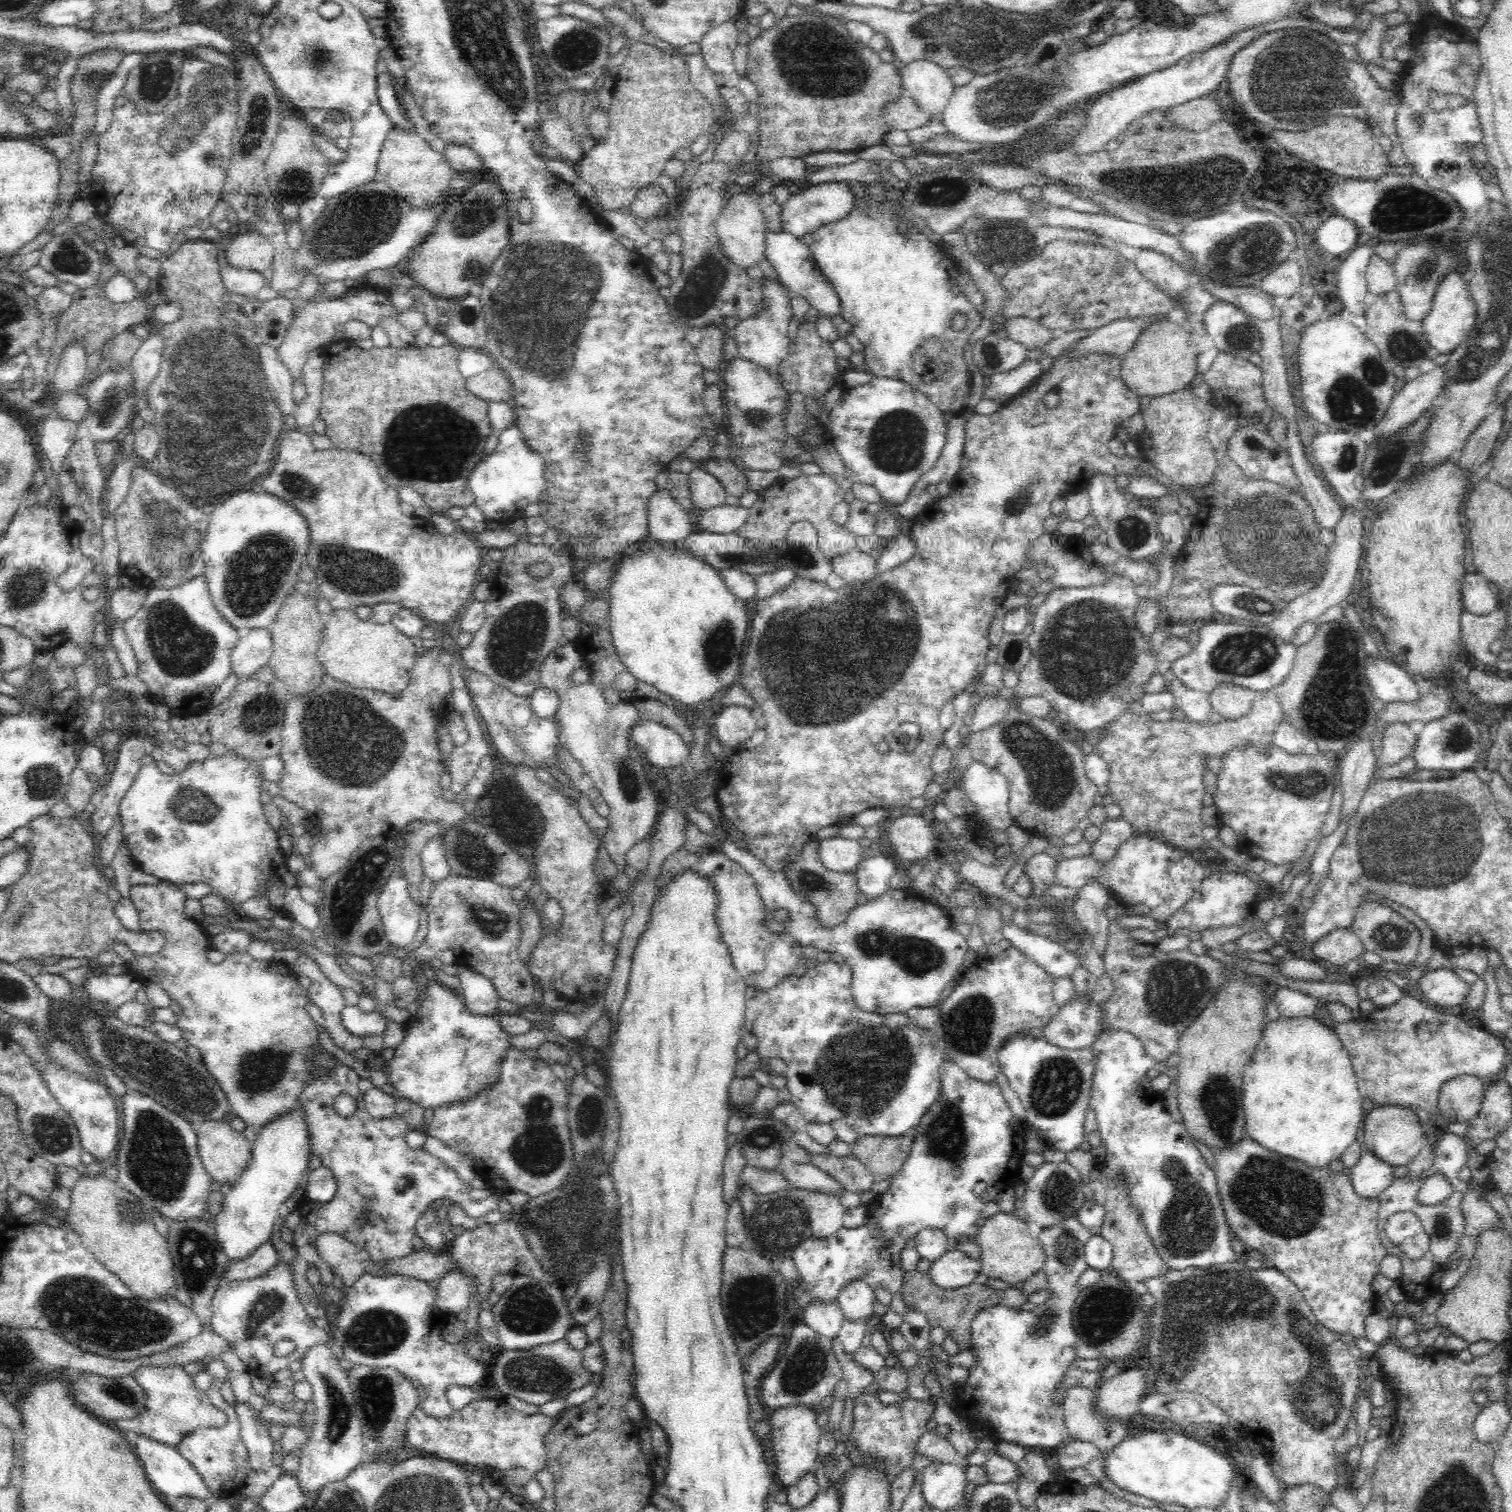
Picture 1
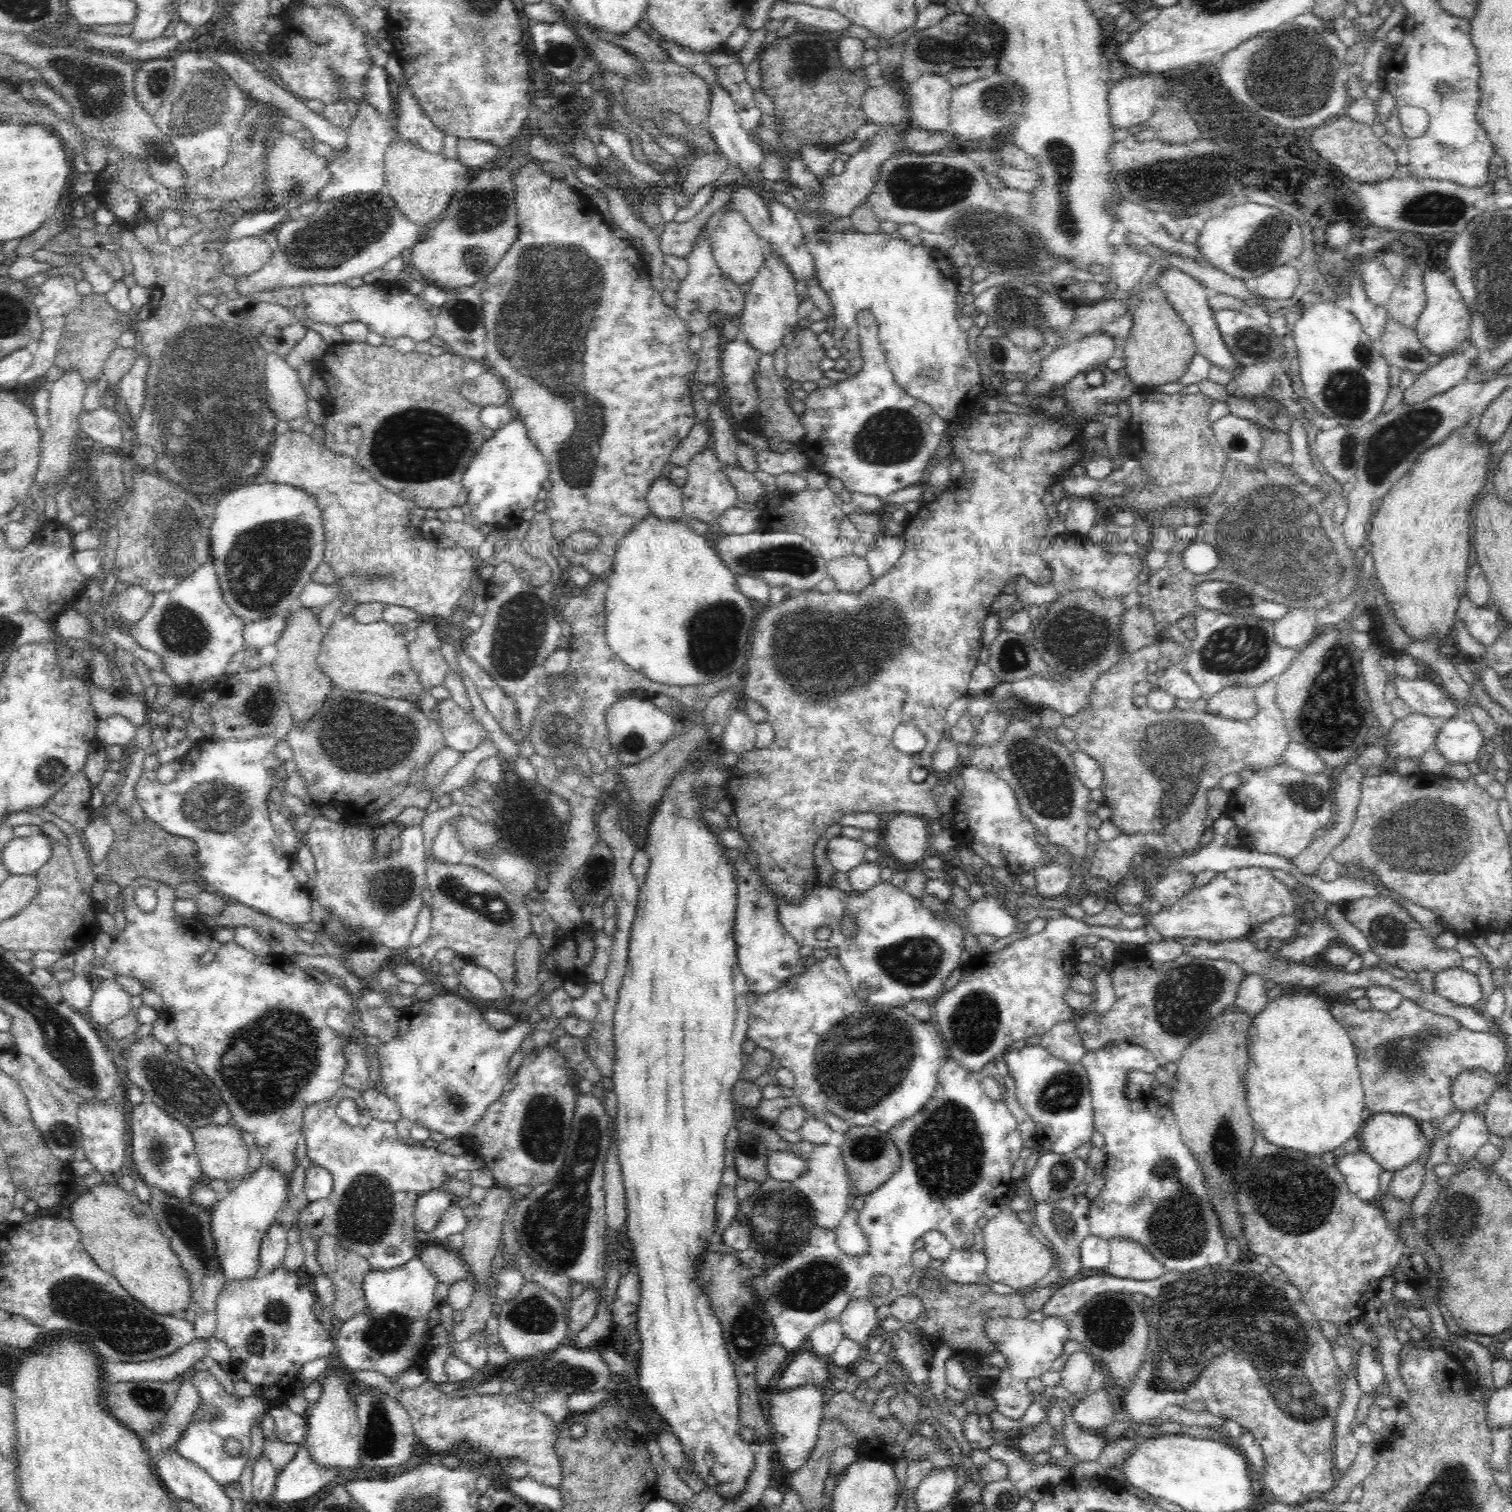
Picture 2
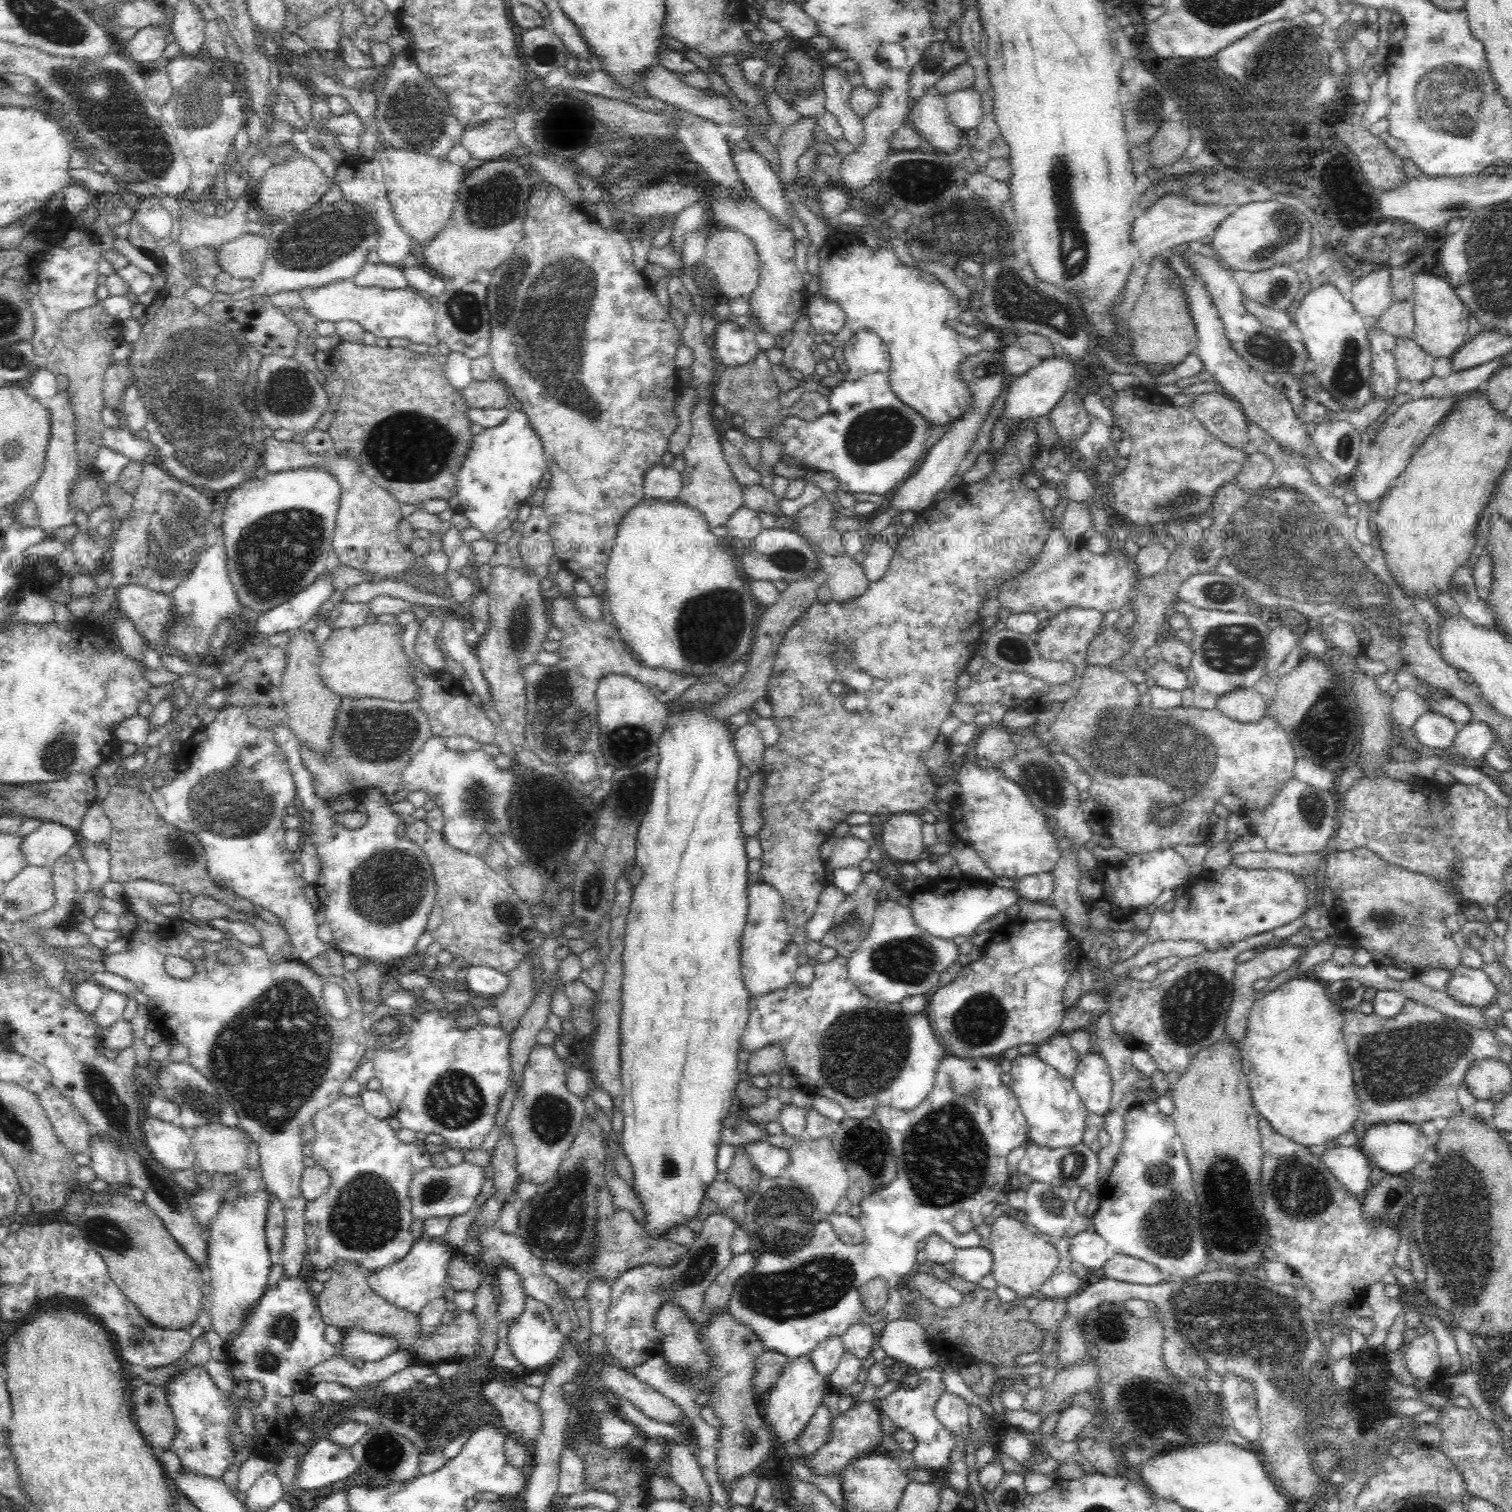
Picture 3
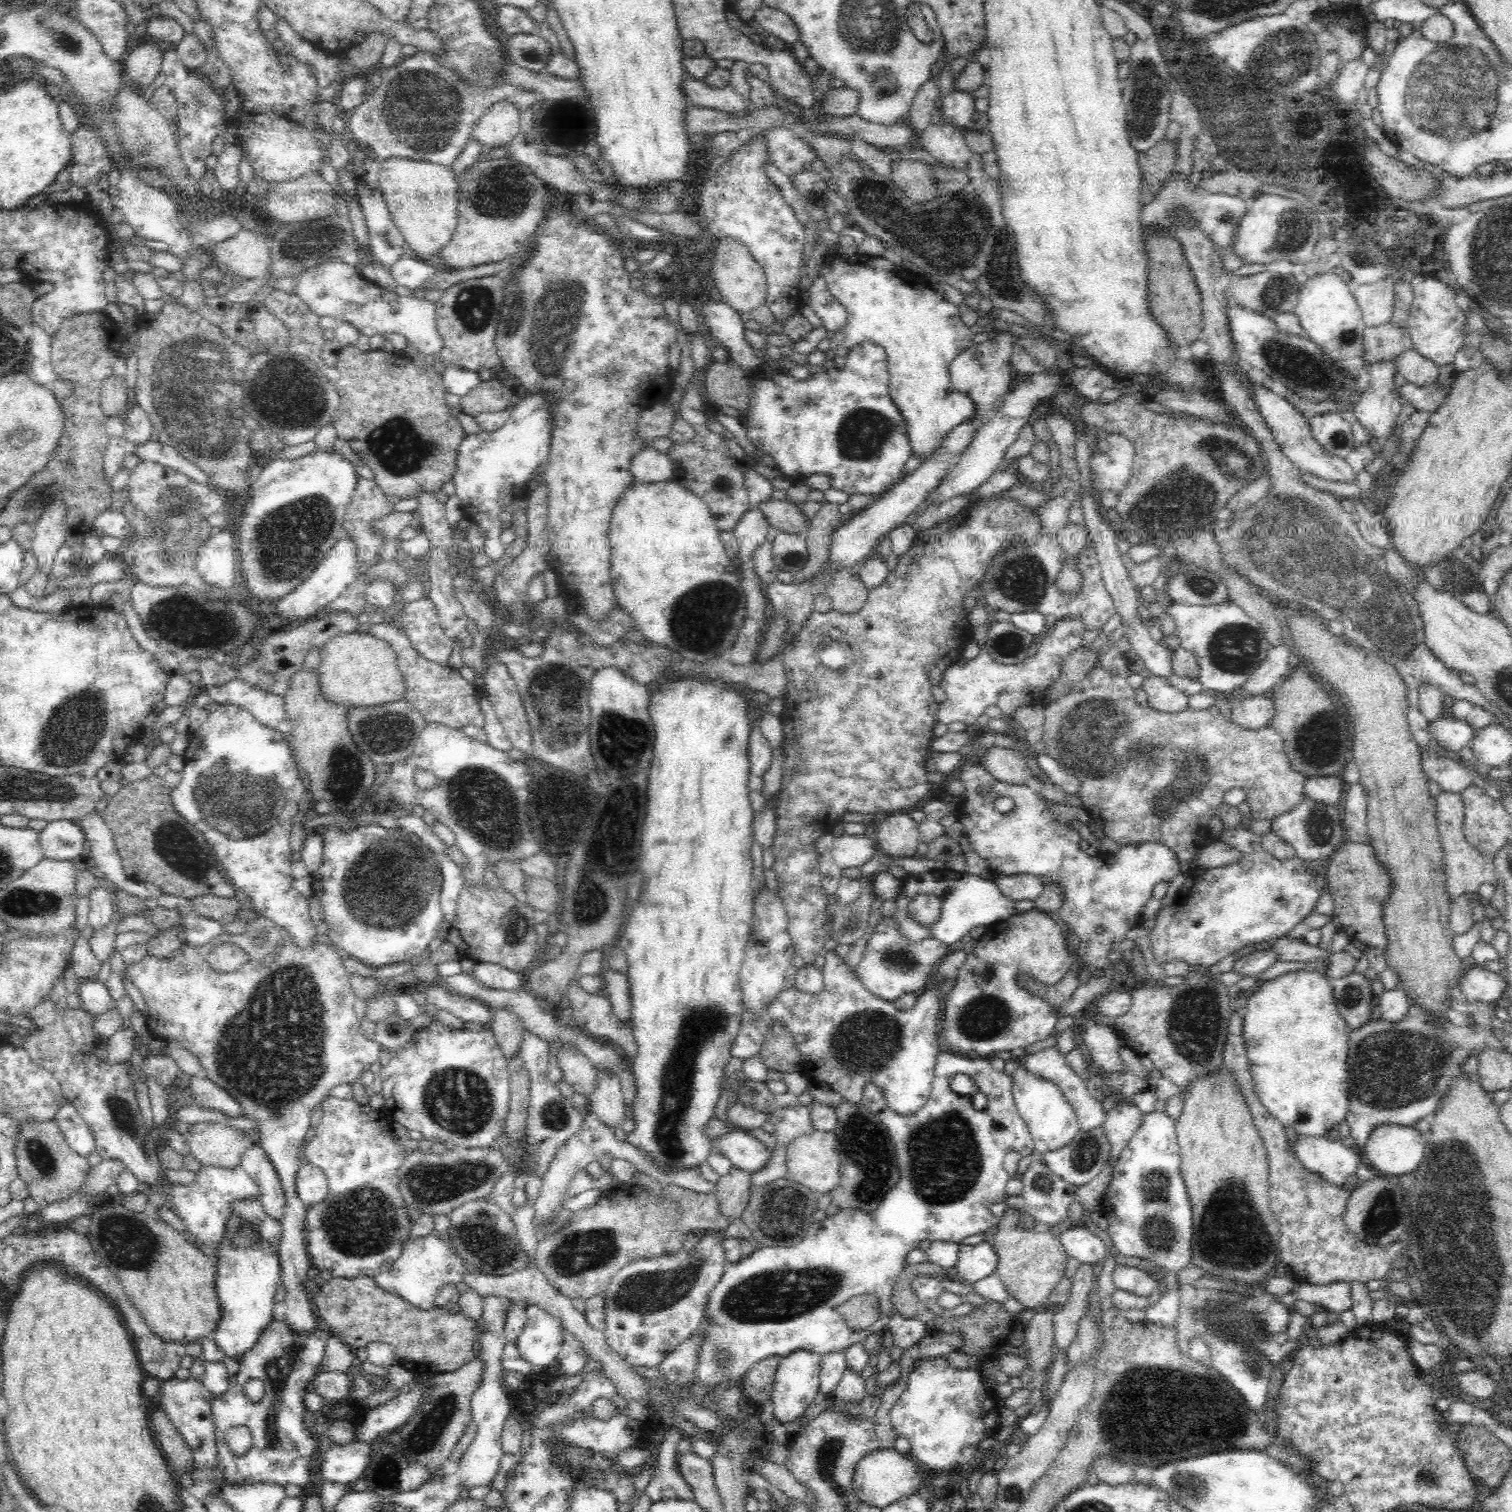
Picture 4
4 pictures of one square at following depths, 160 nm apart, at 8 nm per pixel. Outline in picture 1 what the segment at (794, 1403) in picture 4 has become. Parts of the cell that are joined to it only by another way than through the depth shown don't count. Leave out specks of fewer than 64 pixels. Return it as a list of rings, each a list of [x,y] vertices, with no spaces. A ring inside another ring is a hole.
[[[788,1404],[788,1406],[776,1408],[768,1416],[774,1458],[778,1464],[773,1473],[777,1474],[780,1482],[785,1486],[798,1482],[803,1476],[815,1469],[818,1439],[822,1434],[820,1426],[816,1422],[816,1416],[818,1416],[818,1411],[807,1404]]]

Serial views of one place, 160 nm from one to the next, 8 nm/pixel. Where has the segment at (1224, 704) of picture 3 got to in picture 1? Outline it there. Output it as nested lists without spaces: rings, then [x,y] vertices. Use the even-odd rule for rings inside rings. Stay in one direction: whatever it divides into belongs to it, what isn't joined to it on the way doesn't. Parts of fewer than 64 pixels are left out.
[[[1222,685],[1209,696],[1211,710],[1226,720],[1242,718],[1253,707],[1256,694],[1242,686]]]

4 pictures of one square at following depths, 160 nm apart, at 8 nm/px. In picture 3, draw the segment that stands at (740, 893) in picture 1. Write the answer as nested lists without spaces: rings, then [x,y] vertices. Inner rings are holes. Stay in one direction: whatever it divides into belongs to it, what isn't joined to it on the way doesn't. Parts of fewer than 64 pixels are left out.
[[[758,882],[748,888],[749,909],[741,938],[741,973],[751,999],[785,989],[794,983],[798,945],[790,937],[780,892],[767,882]]]

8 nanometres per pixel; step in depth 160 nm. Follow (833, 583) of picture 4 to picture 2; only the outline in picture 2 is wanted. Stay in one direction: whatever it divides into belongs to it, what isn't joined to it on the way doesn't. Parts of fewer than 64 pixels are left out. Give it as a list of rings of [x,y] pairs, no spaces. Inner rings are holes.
[[[846,555],[827,562],[827,576],[834,580],[834,588],[841,593],[857,593],[874,581],[865,557]]]

